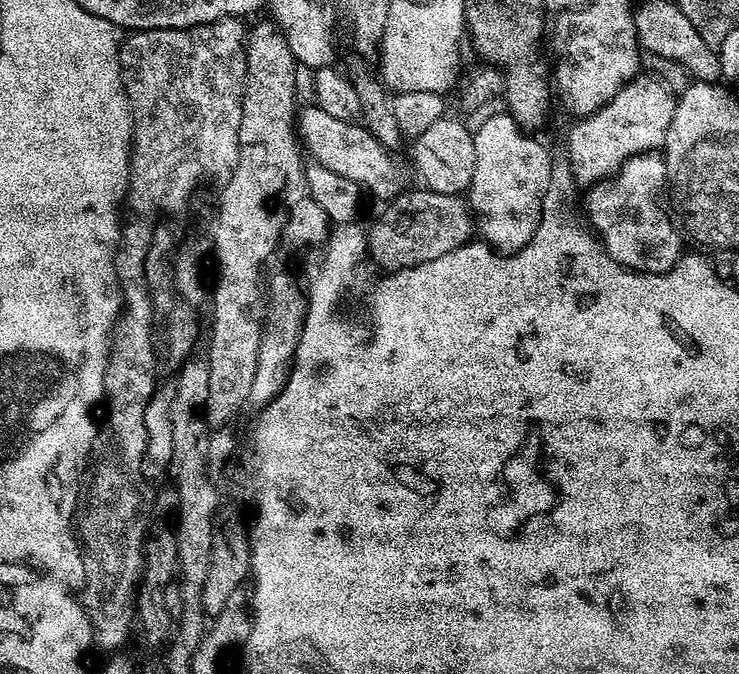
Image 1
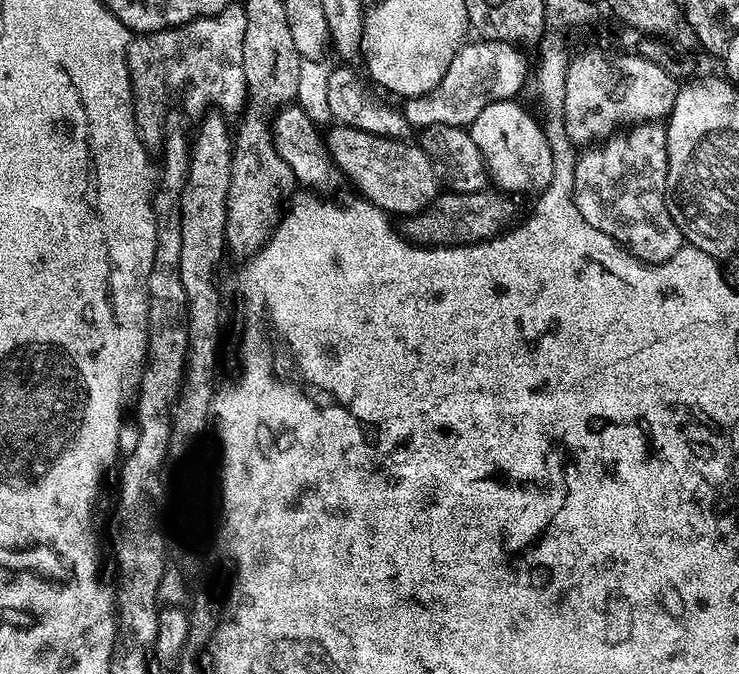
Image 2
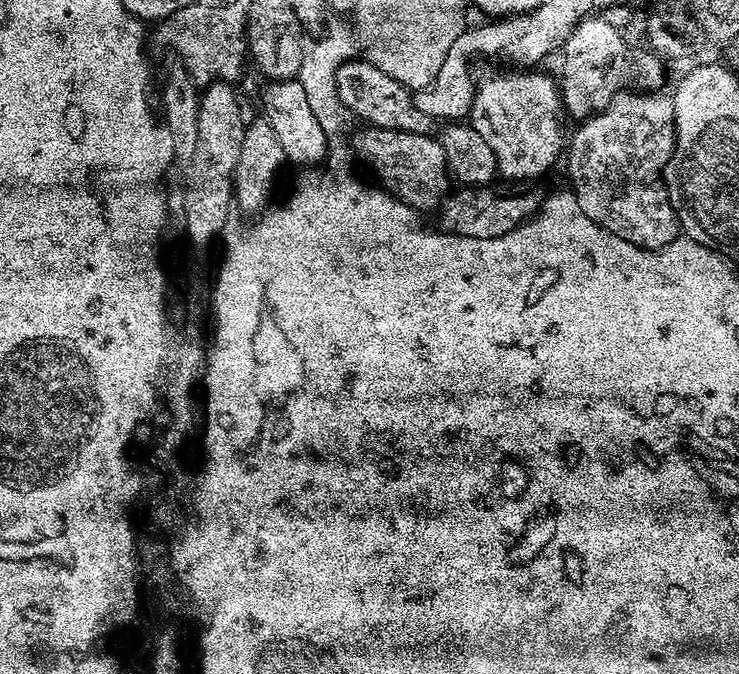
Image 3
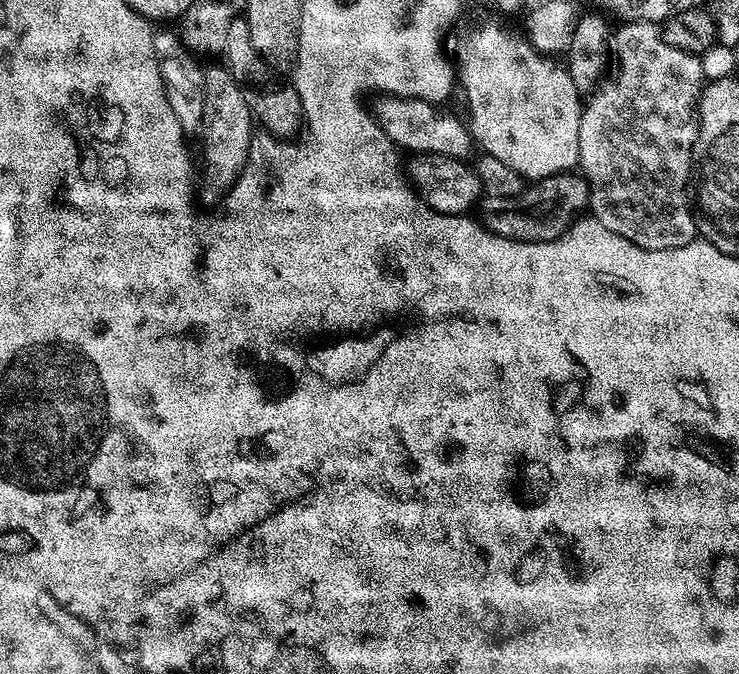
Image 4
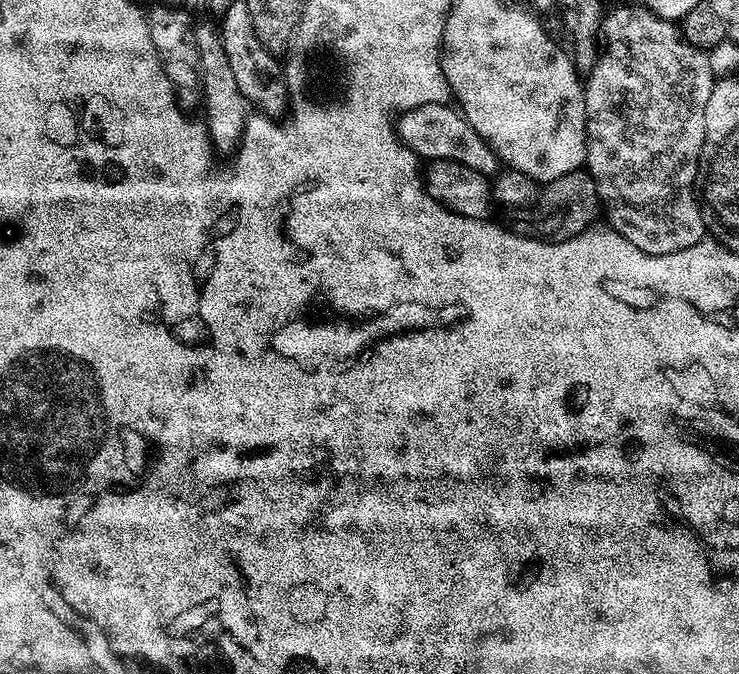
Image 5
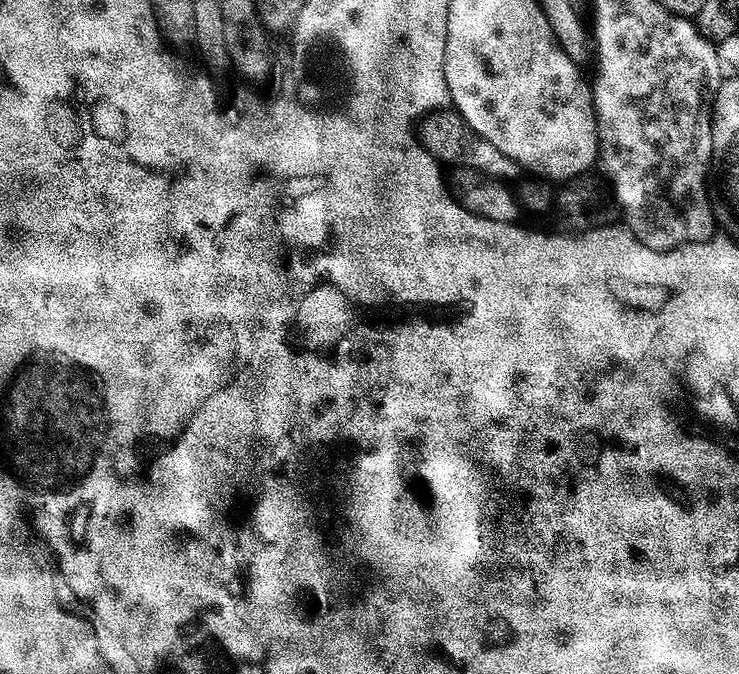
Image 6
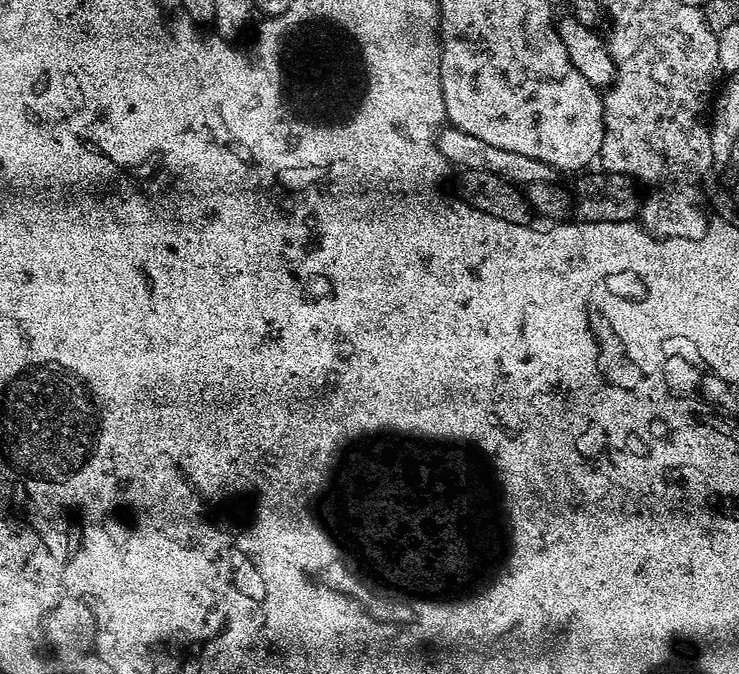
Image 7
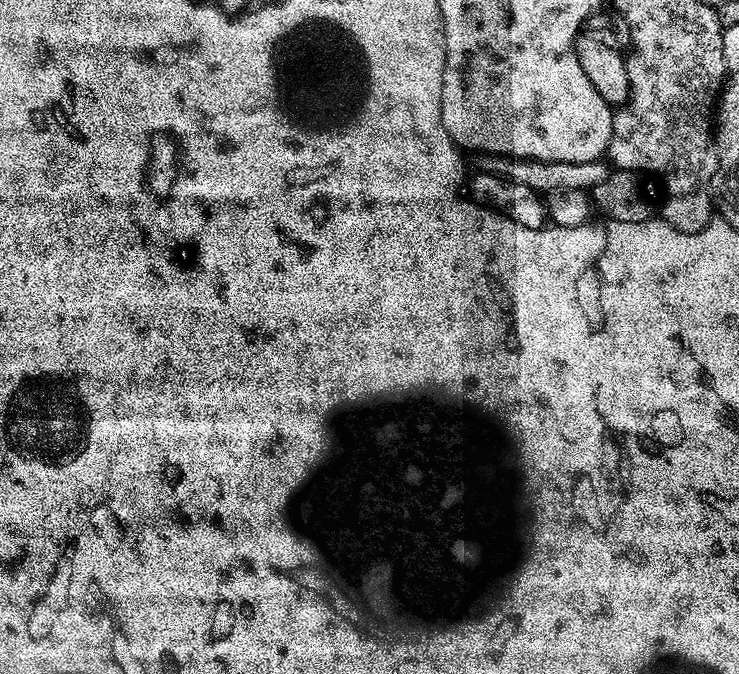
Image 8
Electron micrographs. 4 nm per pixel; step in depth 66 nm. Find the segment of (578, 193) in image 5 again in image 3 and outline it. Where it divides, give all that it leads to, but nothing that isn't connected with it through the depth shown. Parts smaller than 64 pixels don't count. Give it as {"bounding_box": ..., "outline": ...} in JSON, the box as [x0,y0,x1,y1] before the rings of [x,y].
{"bounding_box":[438,187,542,238],"outline":[[[461,187],[460,192],[453,191],[438,209],[439,227],[445,233],[464,238],[498,238],[517,231],[529,218],[537,215],[542,200],[532,192],[521,196],[507,196],[504,192],[495,192],[495,187],[469,188]]]}

